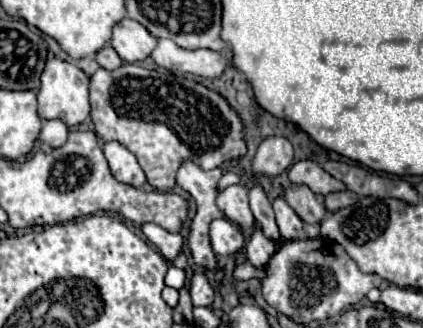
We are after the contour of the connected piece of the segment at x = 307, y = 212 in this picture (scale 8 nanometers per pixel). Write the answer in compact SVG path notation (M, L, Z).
M290 185L284 189L284 199L306 223L320 223L326 215L324 205L318 203L316 195L304 185Z

